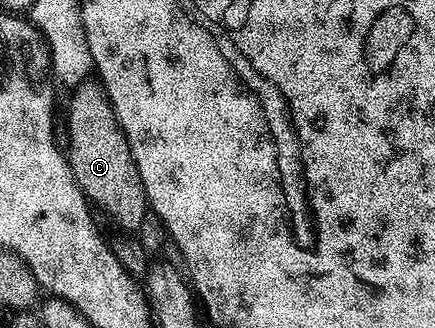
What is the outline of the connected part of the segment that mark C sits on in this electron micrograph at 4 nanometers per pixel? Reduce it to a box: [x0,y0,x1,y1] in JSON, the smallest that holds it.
[67,82,147,230]

